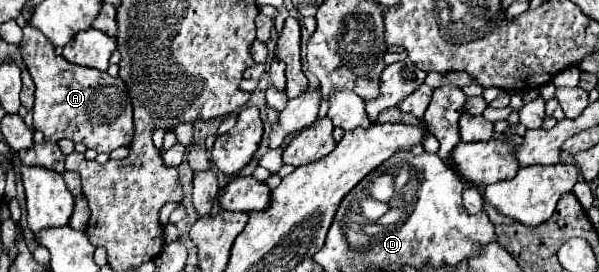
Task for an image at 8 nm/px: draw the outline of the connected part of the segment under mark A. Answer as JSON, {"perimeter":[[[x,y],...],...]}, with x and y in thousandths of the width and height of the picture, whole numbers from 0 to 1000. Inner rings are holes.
{"perimeter":[[[55,96],[38,103],[35,162],[35,206],[55,301],[62,309],[55,463],[75,493],[75,522],[98,522],[115,507],[179,566],[222,522],[222,397],[202,287],[112,228],[105,206],[92,199],[88,162]]]}

